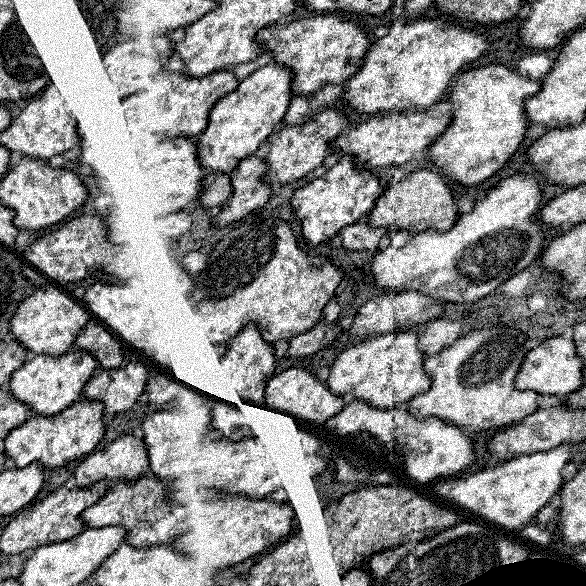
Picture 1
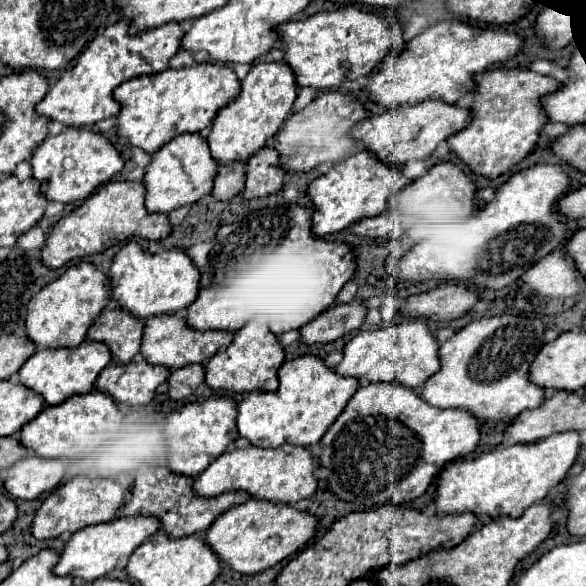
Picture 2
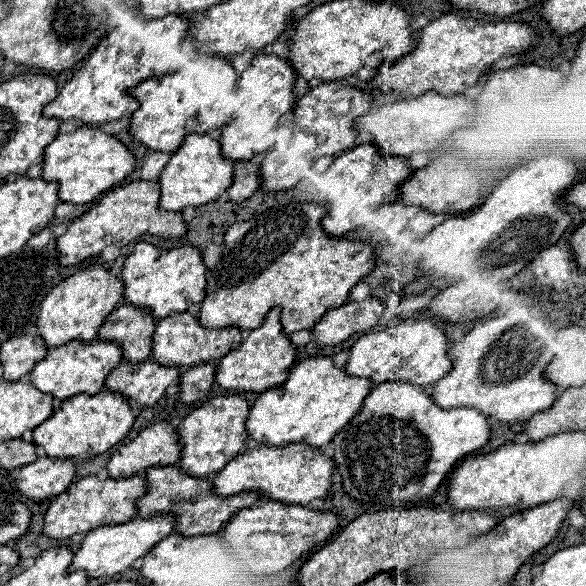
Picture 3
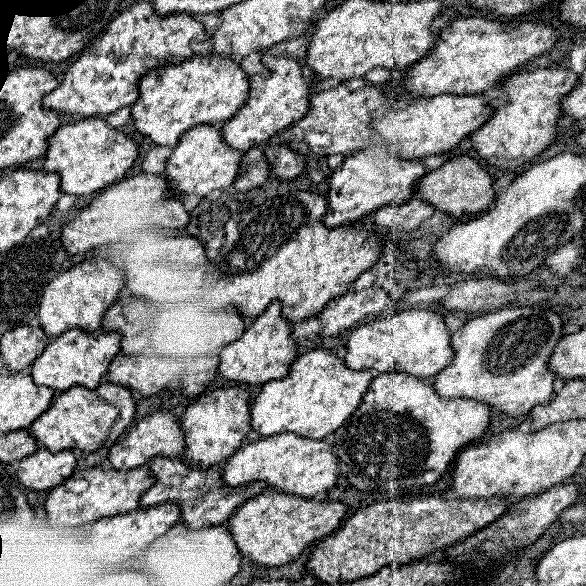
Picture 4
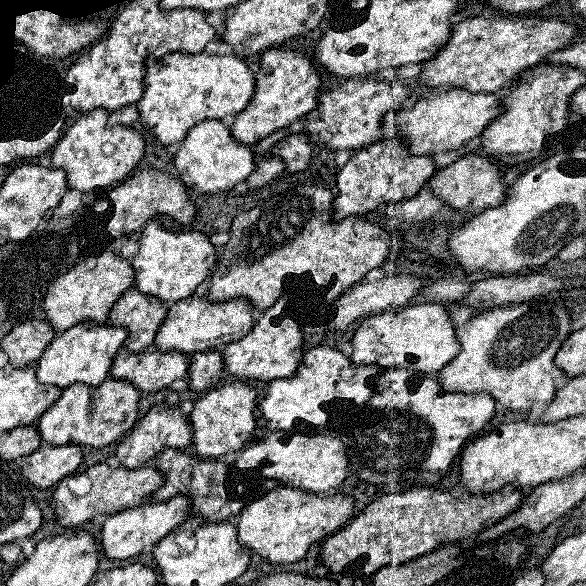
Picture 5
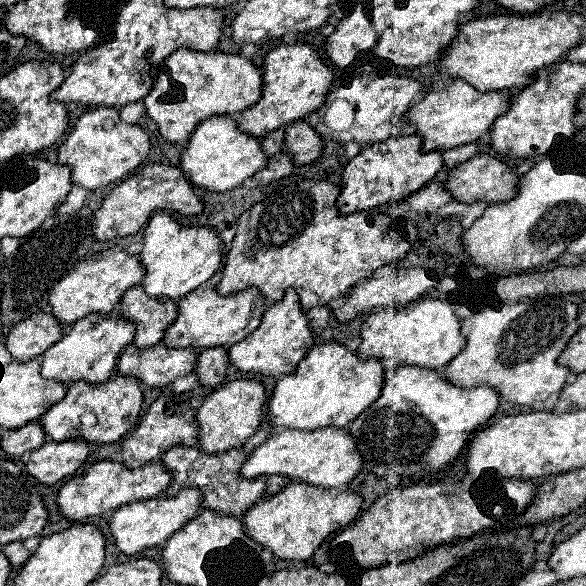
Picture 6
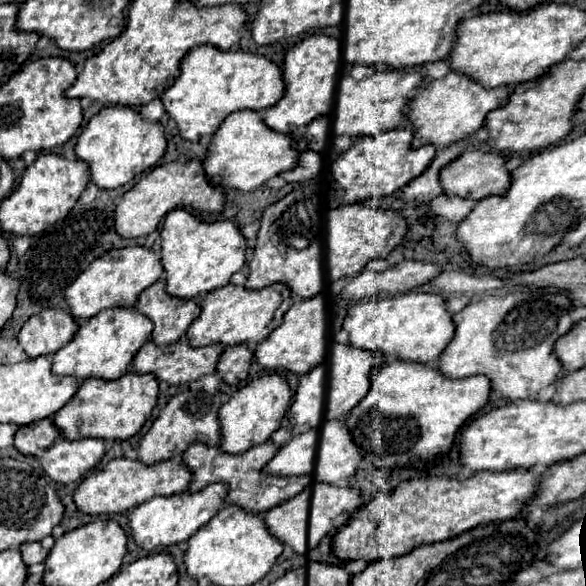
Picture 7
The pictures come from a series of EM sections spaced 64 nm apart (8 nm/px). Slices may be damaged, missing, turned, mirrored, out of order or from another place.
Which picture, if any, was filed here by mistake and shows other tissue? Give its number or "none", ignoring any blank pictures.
none

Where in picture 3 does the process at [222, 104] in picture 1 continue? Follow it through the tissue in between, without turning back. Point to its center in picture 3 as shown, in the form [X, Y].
[267, 89]

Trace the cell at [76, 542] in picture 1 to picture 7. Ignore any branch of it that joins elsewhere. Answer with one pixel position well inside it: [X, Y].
[163, 521]

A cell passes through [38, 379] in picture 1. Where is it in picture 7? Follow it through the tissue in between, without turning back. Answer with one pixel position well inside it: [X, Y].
[105, 345]

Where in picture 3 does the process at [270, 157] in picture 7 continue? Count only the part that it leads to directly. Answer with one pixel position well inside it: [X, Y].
[197, 173]

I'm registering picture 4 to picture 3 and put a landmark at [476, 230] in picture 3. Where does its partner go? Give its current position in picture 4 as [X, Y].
[481, 234]

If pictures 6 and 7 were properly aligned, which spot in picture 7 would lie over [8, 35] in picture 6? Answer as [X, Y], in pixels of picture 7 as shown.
[13, 36]

